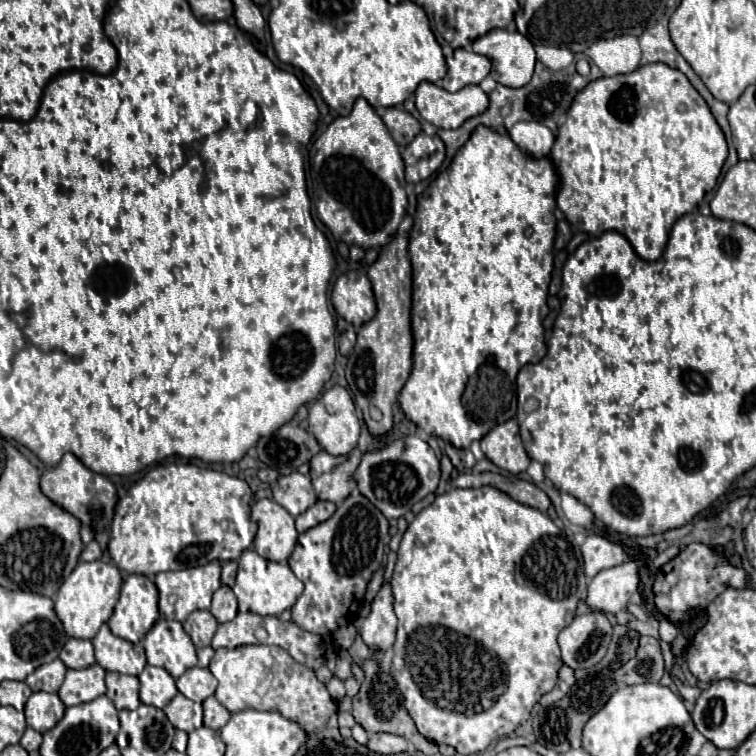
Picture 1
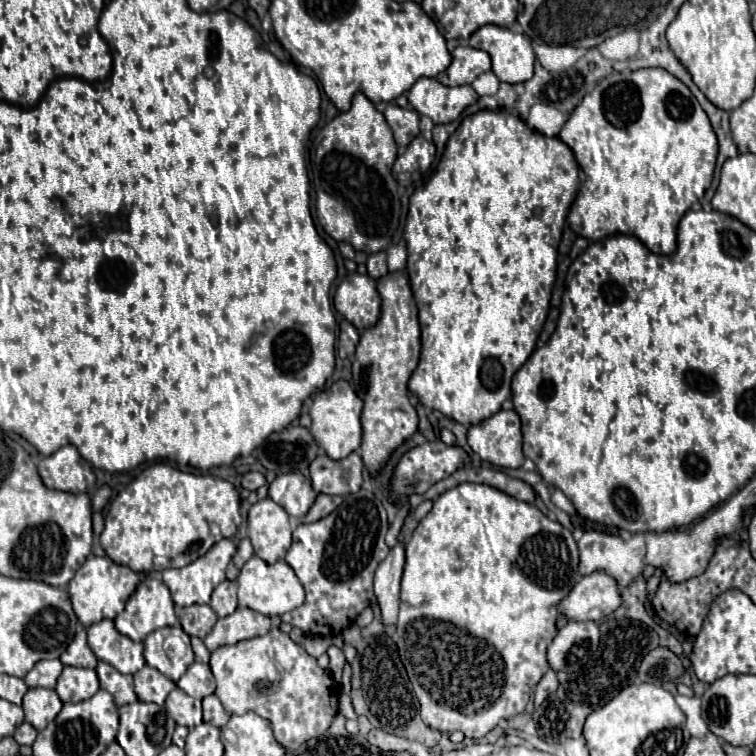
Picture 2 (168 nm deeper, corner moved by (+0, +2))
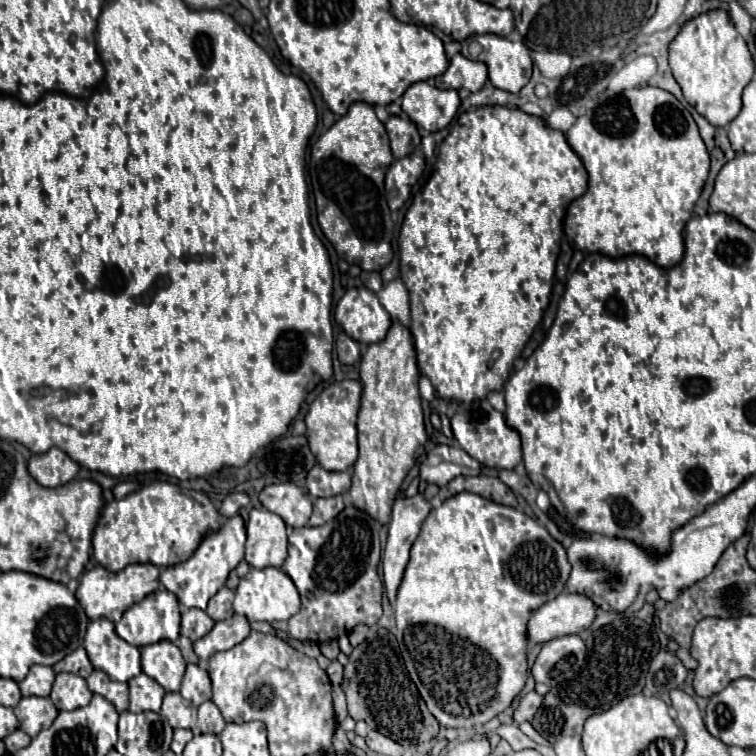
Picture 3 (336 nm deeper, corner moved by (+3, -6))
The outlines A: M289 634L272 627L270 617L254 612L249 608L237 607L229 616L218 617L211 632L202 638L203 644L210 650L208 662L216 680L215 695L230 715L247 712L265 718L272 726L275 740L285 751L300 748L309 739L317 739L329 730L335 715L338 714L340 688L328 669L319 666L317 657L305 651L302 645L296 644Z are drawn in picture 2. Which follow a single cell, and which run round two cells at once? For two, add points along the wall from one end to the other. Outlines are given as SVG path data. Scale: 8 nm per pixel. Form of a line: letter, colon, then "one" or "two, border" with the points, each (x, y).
A: two, border (271, 626), (263, 635), (255, 635), (232, 644), (220, 645), (210, 652)

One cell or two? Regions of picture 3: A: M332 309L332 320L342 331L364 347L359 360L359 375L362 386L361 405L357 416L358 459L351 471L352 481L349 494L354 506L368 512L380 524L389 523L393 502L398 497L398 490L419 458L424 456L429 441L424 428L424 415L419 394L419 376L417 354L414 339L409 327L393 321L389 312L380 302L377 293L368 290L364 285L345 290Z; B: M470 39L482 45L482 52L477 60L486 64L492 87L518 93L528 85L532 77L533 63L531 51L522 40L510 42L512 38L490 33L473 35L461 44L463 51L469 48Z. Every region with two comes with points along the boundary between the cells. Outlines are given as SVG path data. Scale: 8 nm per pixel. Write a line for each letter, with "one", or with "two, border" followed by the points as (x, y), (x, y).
A: two, border (392, 320), (386, 335), (380, 341), (367, 343), (363, 346)
B: one

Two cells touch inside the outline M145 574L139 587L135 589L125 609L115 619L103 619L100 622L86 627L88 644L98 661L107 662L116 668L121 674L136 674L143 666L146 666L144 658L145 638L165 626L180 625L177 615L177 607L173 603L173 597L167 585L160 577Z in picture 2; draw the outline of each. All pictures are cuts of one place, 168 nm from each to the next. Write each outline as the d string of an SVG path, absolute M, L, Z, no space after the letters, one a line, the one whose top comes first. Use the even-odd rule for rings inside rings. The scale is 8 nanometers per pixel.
M145 574L142 582L139 584L139 587L135 589L133 595L131 595L127 603L125 603L125 609L121 614L116 616L114 619L115 628L117 631L128 636L131 640L135 642L145 641L145 638L163 628L165 626L175 626L180 625L177 615L177 607L173 603L173 597L167 585L163 583L160 577L157 577L157 580L154 577L155 575Z
M103 619L85 629L88 644L98 661L111 664L121 674L134 675L146 666L143 643L117 631L114 619Z

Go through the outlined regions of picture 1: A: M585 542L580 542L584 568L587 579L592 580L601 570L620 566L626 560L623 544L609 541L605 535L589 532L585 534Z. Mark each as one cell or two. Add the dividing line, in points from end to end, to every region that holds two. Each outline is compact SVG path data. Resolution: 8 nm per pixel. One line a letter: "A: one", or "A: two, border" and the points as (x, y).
A: one

